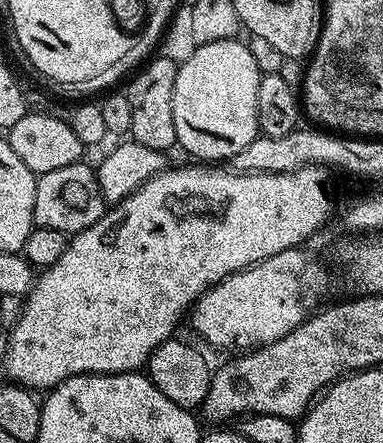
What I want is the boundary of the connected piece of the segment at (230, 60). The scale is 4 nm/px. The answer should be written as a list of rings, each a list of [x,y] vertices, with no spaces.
[[[227,38],[214,44],[196,46],[193,54],[185,62],[179,63],[174,80],[174,132],[179,149],[193,154],[193,159],[203,160],[208,164],[220,164],[230,160],[250,140],[258,137],[256,125],[256,105],[258,104],[258,84],[262,67],[256,63],[252,50],[243,46],[236,38]]]

